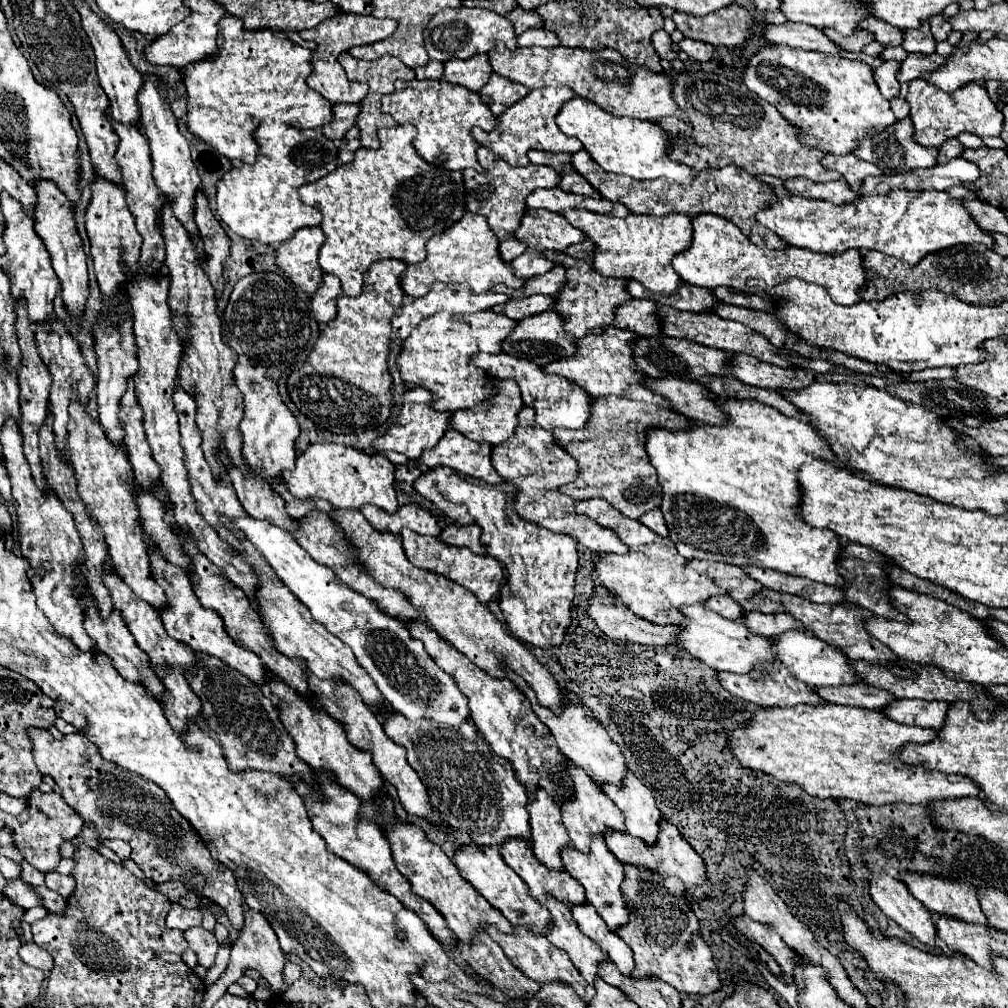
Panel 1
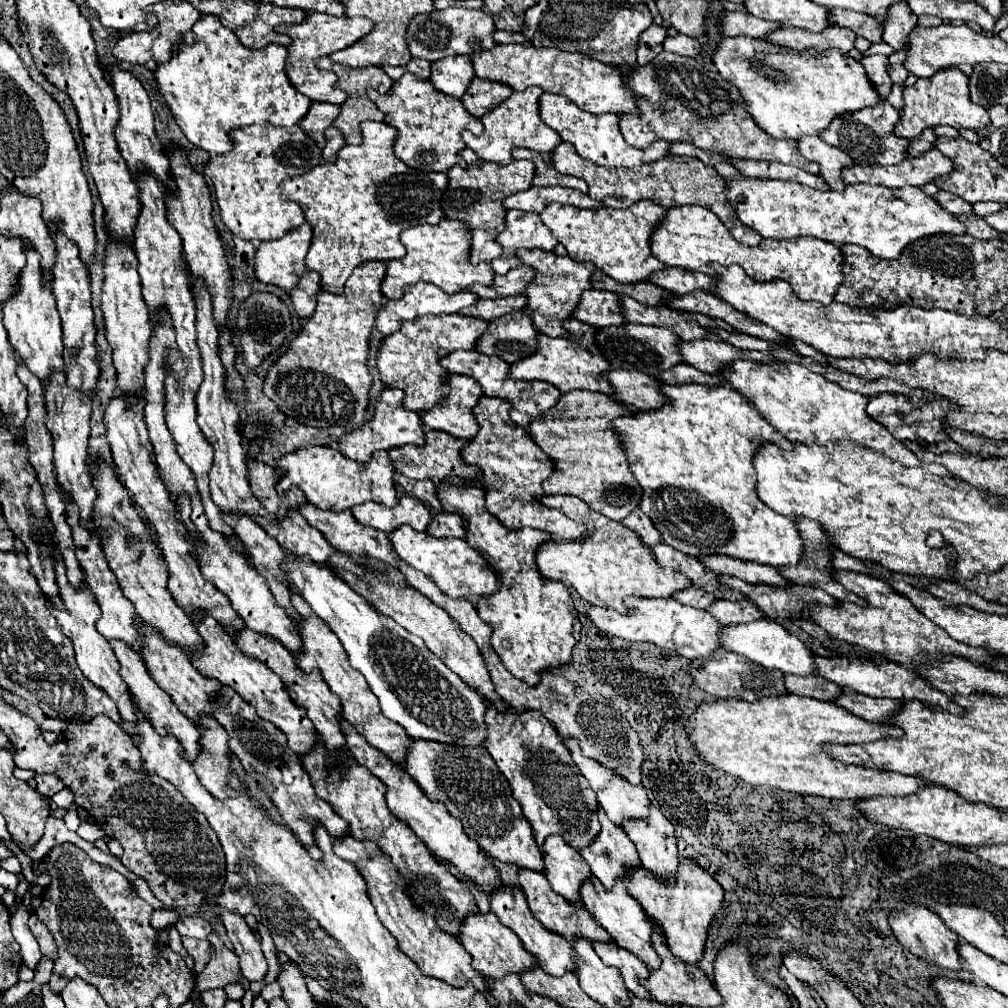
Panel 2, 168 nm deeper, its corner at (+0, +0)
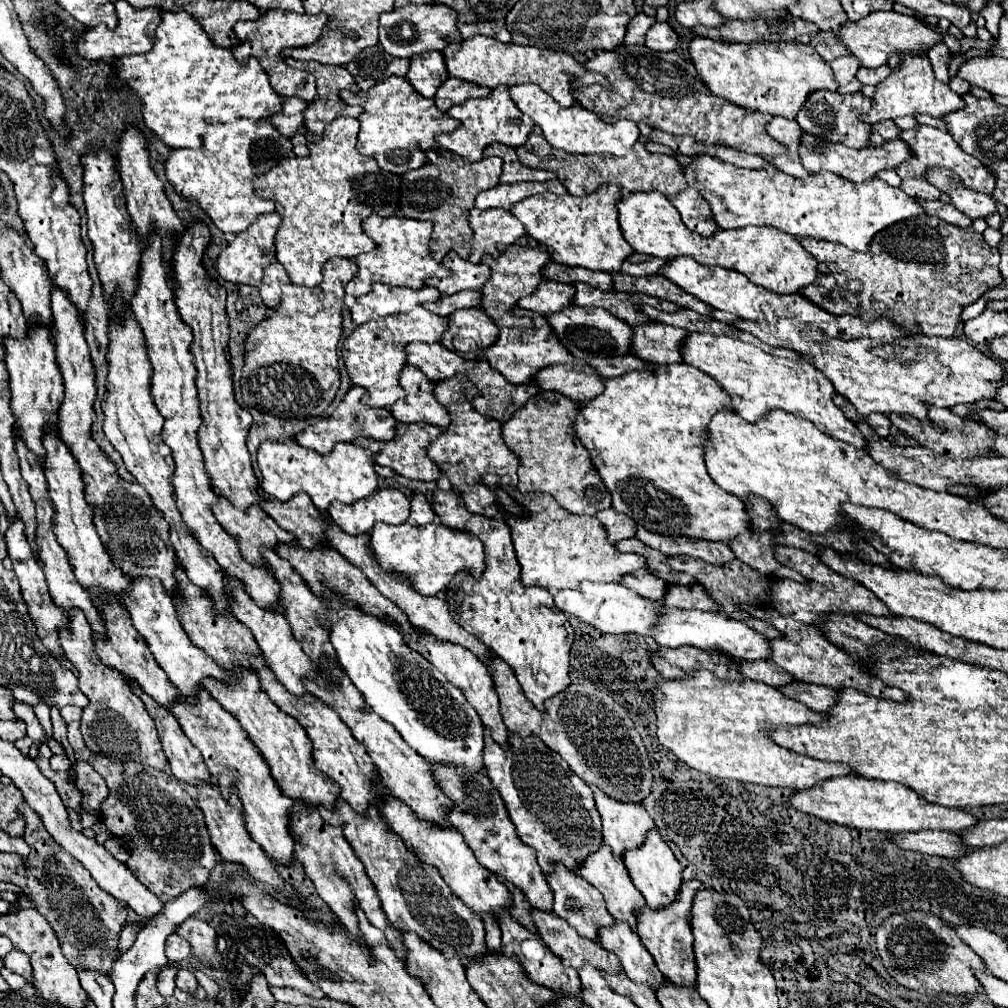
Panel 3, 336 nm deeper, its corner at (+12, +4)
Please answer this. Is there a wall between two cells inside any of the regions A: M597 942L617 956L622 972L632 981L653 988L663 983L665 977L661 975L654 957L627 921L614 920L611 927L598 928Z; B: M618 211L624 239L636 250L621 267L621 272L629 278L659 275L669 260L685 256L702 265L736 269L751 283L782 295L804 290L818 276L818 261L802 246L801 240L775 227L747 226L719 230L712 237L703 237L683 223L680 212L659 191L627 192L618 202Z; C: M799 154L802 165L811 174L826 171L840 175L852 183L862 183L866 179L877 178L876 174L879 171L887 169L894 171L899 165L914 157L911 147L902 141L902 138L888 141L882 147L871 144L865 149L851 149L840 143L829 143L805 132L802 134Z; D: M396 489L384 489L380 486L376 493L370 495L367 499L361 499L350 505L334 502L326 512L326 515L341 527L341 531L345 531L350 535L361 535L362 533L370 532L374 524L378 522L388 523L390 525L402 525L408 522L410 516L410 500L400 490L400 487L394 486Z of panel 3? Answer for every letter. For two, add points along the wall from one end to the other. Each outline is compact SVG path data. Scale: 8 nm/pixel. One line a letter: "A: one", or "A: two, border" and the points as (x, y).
A: one
B: two, border (636, 252), (663, 257), (668, 260)
C: one
D: one

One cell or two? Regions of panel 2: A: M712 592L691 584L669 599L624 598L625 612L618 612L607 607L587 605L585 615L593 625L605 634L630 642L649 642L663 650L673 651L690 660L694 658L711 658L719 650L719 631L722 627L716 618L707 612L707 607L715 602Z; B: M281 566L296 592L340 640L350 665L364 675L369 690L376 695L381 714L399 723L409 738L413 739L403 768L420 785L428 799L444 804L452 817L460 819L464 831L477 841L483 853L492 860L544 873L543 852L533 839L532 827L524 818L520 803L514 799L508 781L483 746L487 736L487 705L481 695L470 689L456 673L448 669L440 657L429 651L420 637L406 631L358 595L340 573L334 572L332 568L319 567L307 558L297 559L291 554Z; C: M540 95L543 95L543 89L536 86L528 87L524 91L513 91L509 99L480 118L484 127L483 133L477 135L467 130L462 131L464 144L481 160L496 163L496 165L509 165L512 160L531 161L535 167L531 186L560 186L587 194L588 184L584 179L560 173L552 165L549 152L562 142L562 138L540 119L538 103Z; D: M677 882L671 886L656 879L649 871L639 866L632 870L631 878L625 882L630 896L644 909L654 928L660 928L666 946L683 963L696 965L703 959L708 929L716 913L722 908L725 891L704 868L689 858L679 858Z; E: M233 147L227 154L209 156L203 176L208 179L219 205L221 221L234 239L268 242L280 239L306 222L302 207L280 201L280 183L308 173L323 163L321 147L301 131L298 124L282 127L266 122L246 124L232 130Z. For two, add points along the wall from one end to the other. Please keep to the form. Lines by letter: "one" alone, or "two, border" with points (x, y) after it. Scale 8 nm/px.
A: two, border (671, 598), (688, 606), (706, 610)
B: two, border (413, 740), (435, 740), (437, 742), (468, 747), (482, 746)
C: two, border (548, 152), (515, 147), (510, 152), (513, 159)
D: one
E: one

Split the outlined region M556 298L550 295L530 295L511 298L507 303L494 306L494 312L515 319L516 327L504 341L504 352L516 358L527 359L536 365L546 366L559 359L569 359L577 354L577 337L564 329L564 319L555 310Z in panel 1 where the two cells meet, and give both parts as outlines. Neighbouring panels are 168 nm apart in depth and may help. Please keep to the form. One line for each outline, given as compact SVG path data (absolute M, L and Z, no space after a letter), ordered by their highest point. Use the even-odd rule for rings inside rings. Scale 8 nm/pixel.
M530 295L522 298L511 298L507 303L494 306L494 312L507 315L516 322L527 319L529 316L555 308L556 298L550 295Z
M555 308L521 319L508 339L504 341L504 352L516 358L527 359L536 365L546 366L559 359L569 359L577 354L577 337L564 329L564 319Z

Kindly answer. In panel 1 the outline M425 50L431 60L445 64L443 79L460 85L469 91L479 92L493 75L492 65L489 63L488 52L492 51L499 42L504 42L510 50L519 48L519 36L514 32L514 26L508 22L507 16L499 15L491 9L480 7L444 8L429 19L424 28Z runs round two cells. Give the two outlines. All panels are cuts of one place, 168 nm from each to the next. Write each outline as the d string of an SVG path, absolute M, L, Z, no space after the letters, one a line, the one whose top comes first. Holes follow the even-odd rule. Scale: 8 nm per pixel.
M480 7L444 8L429 19L423 37L429 58L444 64L451 59L465 60L474 55L488 54L499 42L504 42L510 50L519 48L519 36L507 16Z
M478 54L470 59L451 59L446 62L443 79L469 91L479 92L492 75L488 54Z

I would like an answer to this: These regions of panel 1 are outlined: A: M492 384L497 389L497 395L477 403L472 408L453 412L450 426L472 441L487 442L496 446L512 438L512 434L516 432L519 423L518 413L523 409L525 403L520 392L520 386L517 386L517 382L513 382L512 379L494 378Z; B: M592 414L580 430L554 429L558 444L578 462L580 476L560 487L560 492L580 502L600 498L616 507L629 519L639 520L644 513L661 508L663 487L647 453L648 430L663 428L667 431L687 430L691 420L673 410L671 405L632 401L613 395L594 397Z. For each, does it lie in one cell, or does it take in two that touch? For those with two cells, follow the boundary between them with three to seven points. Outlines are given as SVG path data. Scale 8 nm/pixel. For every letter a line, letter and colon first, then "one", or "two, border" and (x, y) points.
A: one
B: one

